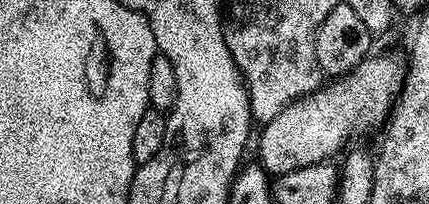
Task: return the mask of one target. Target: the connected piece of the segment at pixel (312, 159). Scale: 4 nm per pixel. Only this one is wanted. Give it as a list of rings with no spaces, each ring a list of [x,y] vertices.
[[[375,55],[363,59],[353,71],[321,86],[314,94],[297,99],[274,121],[263,124],[258,163],[269,176],[323,163],[335,151],[345,150],[344,142],[351,137],[354,127],[372,127],[387,120],[404,85],[406,67],[392,55]]]

